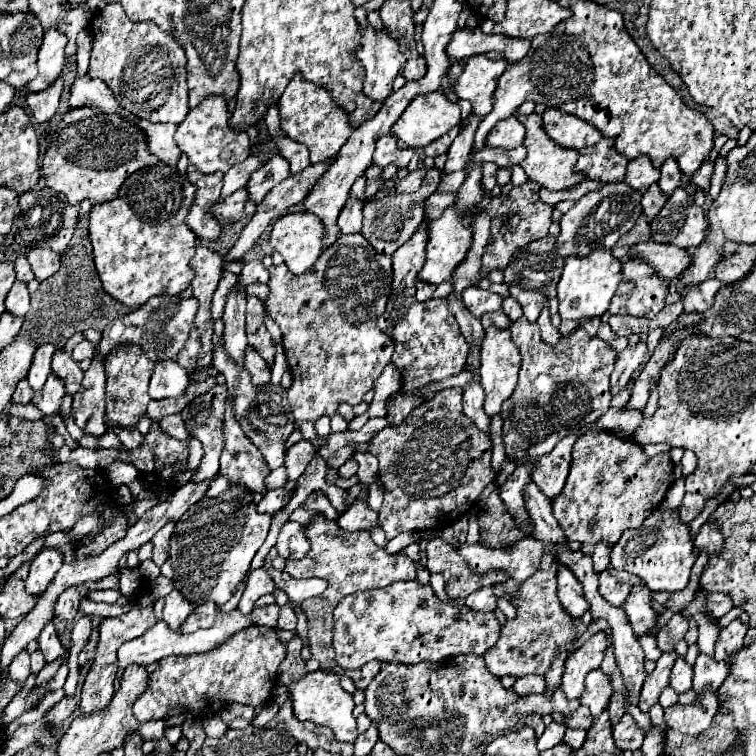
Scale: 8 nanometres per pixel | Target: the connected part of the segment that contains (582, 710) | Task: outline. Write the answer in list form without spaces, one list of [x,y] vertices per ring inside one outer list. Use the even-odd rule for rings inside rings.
[[[579,706],[577,712],[573,712],[573,716],[565,718],[565,724],[567,724],[567,728],[583,728],[583,730],[589,730],[591,724],[593,724],[593,716],[591,716],[589,708]]]

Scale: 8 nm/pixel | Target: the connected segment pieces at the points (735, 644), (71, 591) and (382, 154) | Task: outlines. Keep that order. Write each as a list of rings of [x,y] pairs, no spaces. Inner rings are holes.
[[[733,620],[729,626],[725,626],[715,642],[715,660],[727,660],[735,652],[739,652],[743,648],[743,638],[747,628],[749,626],[743,624],[741,620]]]
[[[75,586],[65,588],[55,604],[55,616],[65,622],[73,622],[73,618],[77,616],[79,602],[81,602],[81,594],[77,592],[77,588]]]
[[[381,136],[377,140],[377,150],[373,154],[373,164],[379,166],[379,168],[385,168],[389,164],[405,168],[409,164],[409,160],[411,160],[413,154],[415,154],[413,148],[399,146],[393,136]]]

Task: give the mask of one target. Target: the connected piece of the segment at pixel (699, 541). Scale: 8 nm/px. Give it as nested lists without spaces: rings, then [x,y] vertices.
[[[705,522],[701,532],[697,534],[697,538],[693,540],[695,542],[695,548],[699,552],[705,552],[707,556],[713,556],[717,552],[721,552],[721,544],[723,544],[723,538],[721,538],[721,532],[719,528],[713,524],[713,522]]]

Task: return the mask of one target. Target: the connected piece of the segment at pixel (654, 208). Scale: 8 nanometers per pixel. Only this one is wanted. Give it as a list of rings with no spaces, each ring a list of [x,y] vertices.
[[[651,184],[649,186],[649,190],[643,194],[643,198],[641,198],[641,204],[643,204],[643,212],[645,212],[645,216],[647,216],[647,220],[653,220],[655,216],[657,216],[657,212],[661,210],[661,206],[665,204],[665,196],[661,194],[661,190],[659,190],[659,186],[657,184]]]

